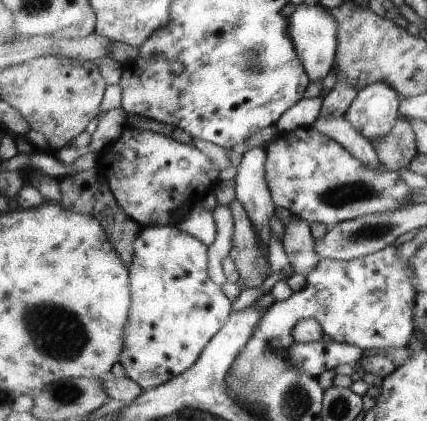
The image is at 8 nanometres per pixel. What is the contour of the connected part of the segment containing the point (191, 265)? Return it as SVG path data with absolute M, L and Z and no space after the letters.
M159 225L142 229L134 244L137 247L134 249L135 261L130 265L133 303L120 362L125 375L146 390L172 380L196 363L207 344L224 328L226 321L229 321L232 301L222 286L211 281L208 254L210 246L201 243L197 237L181 231L177 226Z

